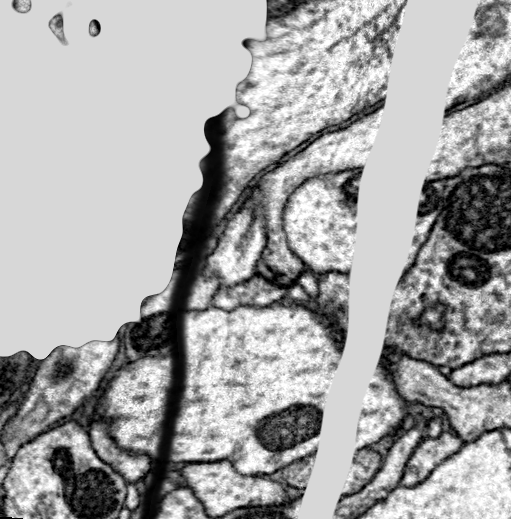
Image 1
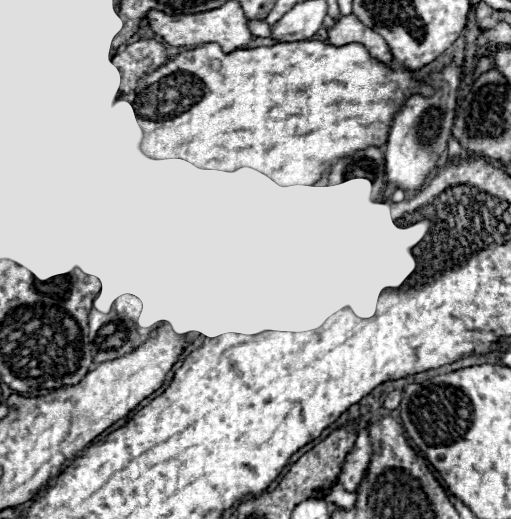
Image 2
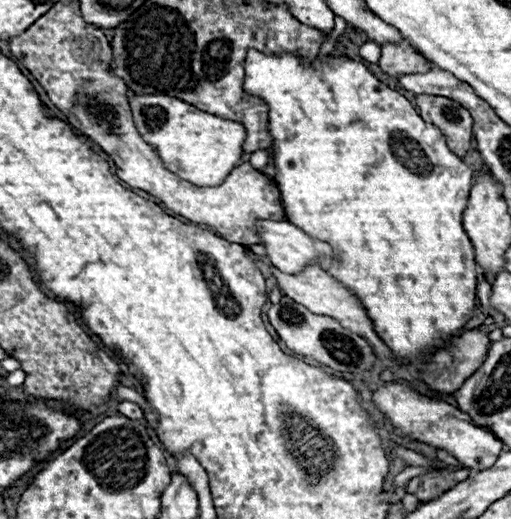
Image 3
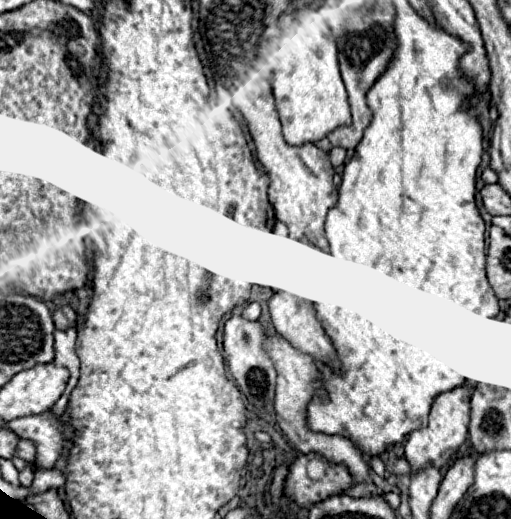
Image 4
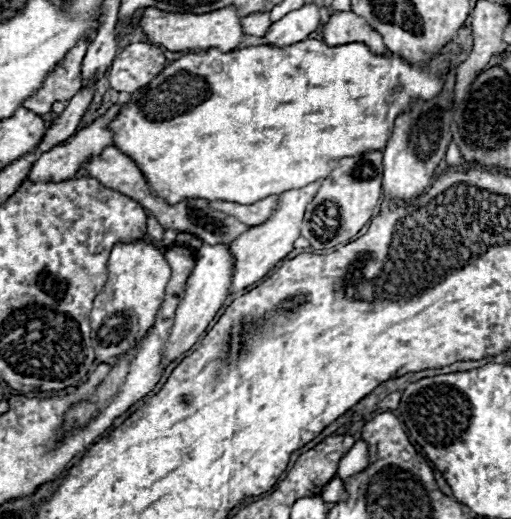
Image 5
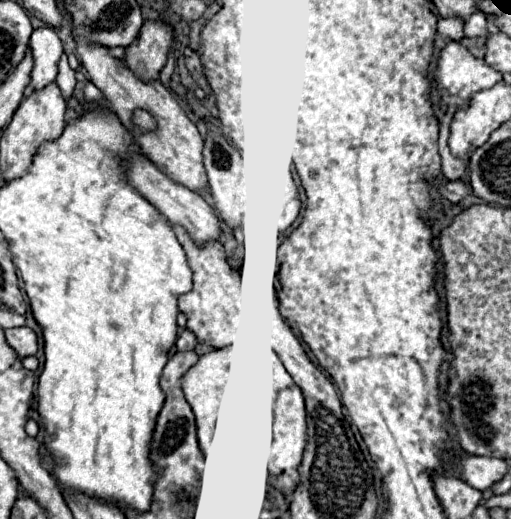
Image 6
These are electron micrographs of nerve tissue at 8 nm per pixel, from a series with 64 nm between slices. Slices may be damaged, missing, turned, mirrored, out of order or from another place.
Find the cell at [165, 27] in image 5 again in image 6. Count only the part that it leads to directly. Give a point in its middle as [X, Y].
[40, 116]

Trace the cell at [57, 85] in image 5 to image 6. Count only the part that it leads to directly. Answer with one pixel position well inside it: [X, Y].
[23, 339]

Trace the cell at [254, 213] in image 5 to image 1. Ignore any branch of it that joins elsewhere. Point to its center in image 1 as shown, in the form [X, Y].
[258, 292]

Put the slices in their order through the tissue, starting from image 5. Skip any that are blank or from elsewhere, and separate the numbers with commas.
5, 2, 1, 3, 4, 6

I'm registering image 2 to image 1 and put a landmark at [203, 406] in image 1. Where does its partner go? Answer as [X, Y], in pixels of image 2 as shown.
[255, 105]

